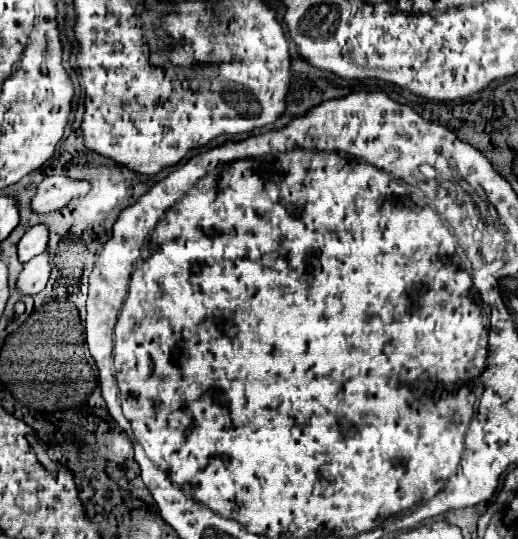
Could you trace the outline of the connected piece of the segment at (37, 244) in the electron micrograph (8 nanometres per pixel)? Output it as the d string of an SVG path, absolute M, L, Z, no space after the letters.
M38 223L38 225L28 227L26 233L24 233L24 237L18 243L20 261L26 263L28 259L32 259L34 255L38 255L46 247L48 247L48 227L44 223Z

